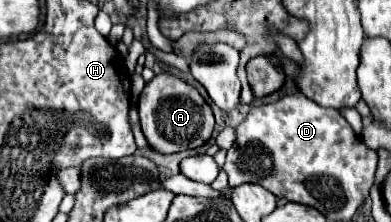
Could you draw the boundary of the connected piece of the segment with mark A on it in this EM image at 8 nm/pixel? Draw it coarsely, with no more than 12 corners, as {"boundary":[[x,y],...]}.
{"boundary":[[167,72],[145,84],[137,108],[161,154],[211,138],[211,106]]}

